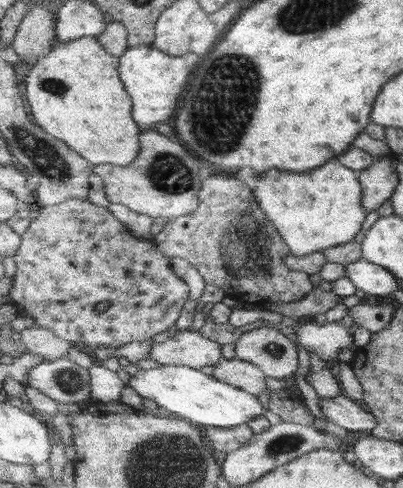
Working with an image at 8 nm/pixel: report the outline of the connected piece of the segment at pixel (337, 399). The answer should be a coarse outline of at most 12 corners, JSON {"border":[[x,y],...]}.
{"border":[[344,394],[320,398],[329,421],[348,431],[372,430],[377,418]]}

